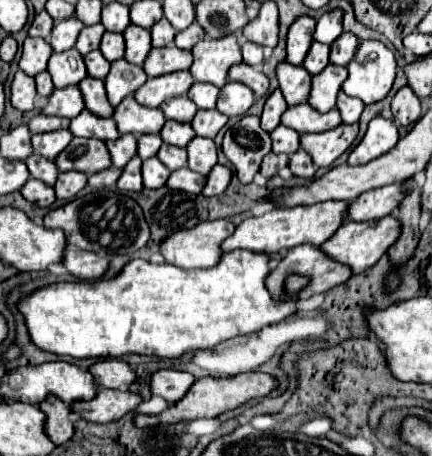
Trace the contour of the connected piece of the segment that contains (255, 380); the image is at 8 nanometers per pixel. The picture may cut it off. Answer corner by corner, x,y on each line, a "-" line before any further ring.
246,372
246,374
236,374
232,378
200,378
196,384
188,390
188,394
178,402
168,406
162,414
158,416
136,416
136,426
146,428
146,426
156,426
156,424
174,424
180,420
196,420
196,418
216,418
228,410
234,410
242,406
244,402
252,398
262,398
268,396
274,388
278,388
278,380
270,374
264,372

